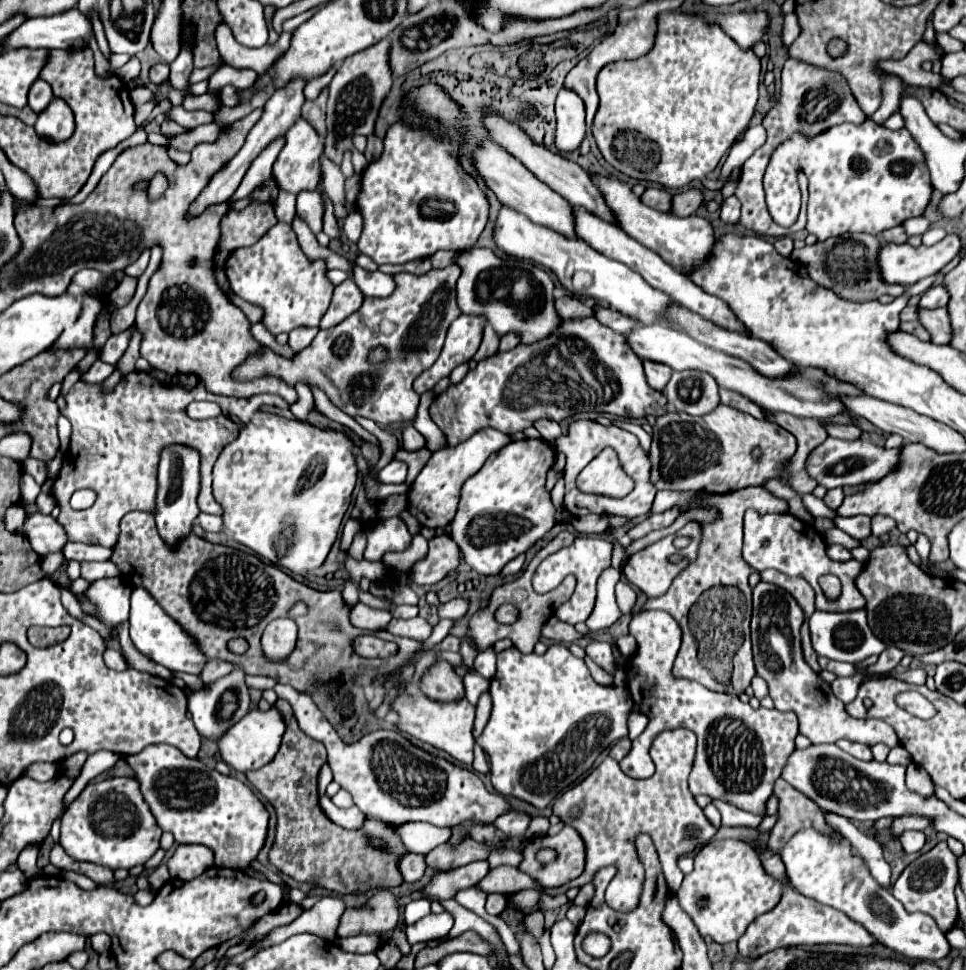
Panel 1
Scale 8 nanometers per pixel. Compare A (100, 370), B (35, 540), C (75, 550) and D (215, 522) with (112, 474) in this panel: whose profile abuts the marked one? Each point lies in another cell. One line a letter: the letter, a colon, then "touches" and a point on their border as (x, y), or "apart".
A: touches (91, 382)
B: touches (63, 528)
C: touches (90, 543)
D: touches (210, 513)

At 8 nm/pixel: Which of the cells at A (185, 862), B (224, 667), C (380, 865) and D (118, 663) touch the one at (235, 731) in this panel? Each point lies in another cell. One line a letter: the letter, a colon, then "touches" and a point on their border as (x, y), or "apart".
A: apart
B: apart
C: touches (279, 745)
D: apart

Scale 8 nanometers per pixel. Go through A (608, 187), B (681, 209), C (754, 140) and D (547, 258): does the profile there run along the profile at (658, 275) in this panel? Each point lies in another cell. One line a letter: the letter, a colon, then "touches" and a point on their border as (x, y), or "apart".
A: touches (648, 247)
B: apart
C: apart
D: touches (626, 265)

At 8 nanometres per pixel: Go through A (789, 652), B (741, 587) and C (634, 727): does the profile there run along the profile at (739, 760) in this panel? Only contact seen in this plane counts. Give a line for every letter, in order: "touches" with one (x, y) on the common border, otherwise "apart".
A: touches (791, 712)
B: touches (679, 649)
C: touches (645, 725)

